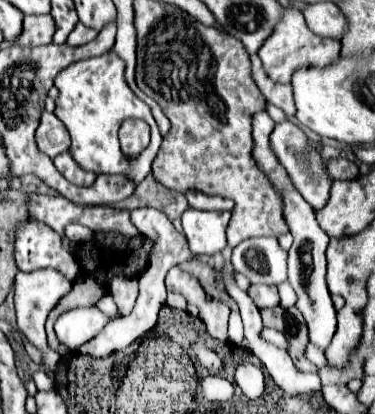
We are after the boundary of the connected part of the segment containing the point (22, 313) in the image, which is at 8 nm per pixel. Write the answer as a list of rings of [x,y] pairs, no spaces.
[[[38,269],[38,271],[32,271],[32,273],[24,273],[20,271],[16,275],[16,321],[18,321],[18,331],[42,353],[42,365],[46,365],[50,369],[50,373],[46,373],[50,379],[56,377],[56,369],[58,369],[58,363],[60,363],[60,355],[50,349],[48,341],[46,341],[46,333],[44,333],[44,323],[46,323],[46,317],[48,313],[52,311],[52,307],[58,305],[58,301],[72,291],[72,285],[74,281],[68,279],[66,275],[62,275],[60,271],[54,271],[54,269]]]

